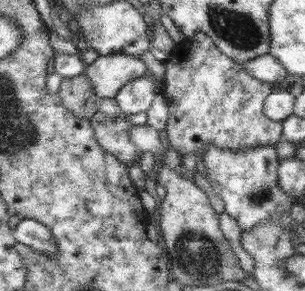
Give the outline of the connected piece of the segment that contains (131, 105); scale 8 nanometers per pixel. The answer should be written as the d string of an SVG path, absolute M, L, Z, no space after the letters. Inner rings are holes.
M140 77L128 82L118 93L115 101L125 115L148 113L158 95L157 85L151 78Z

